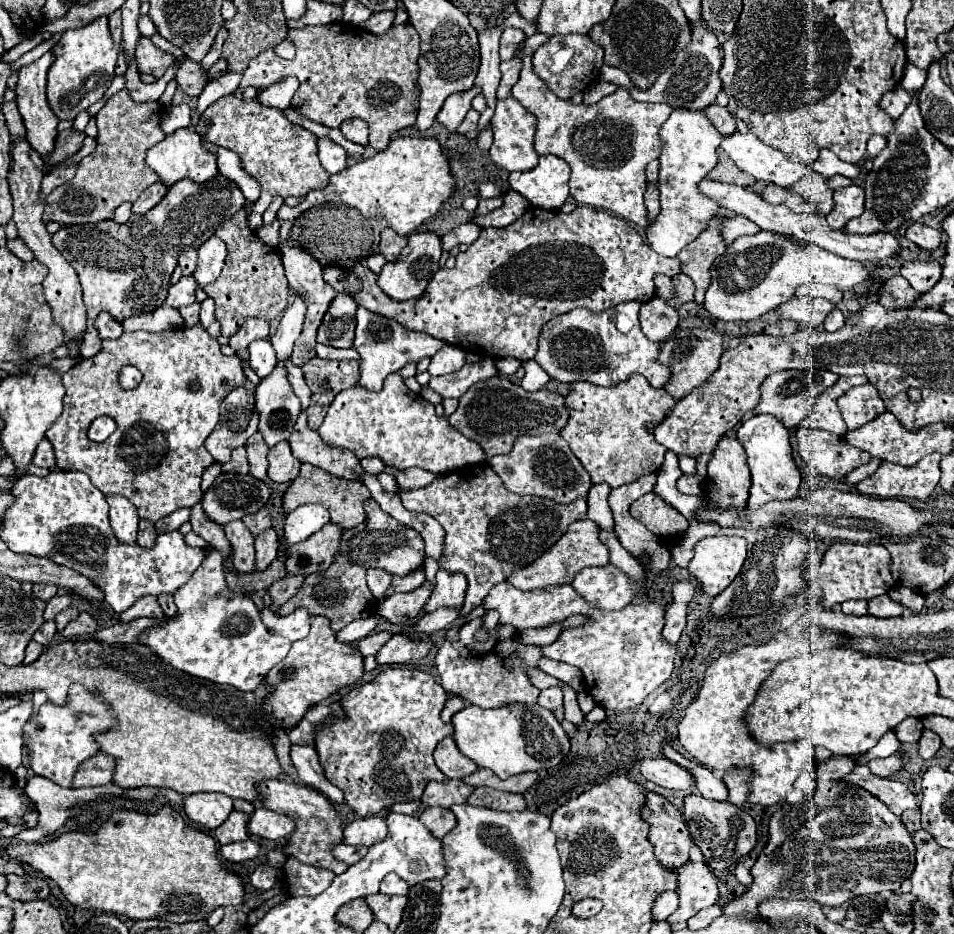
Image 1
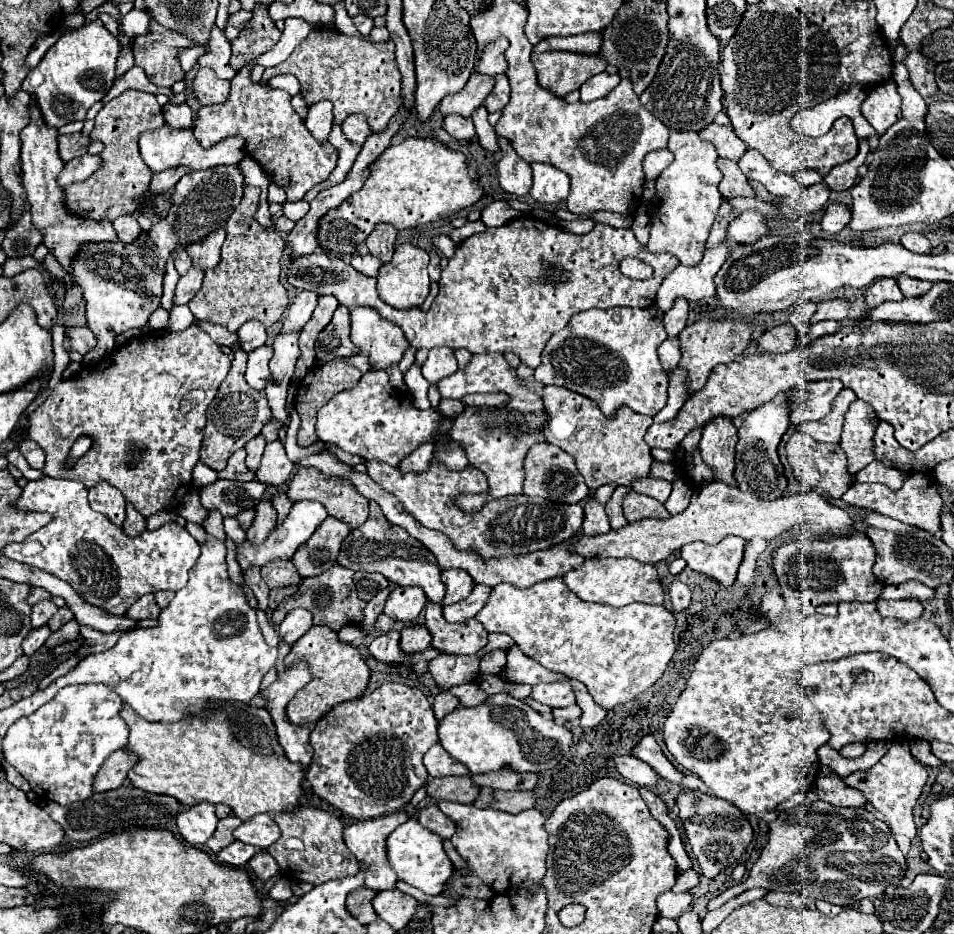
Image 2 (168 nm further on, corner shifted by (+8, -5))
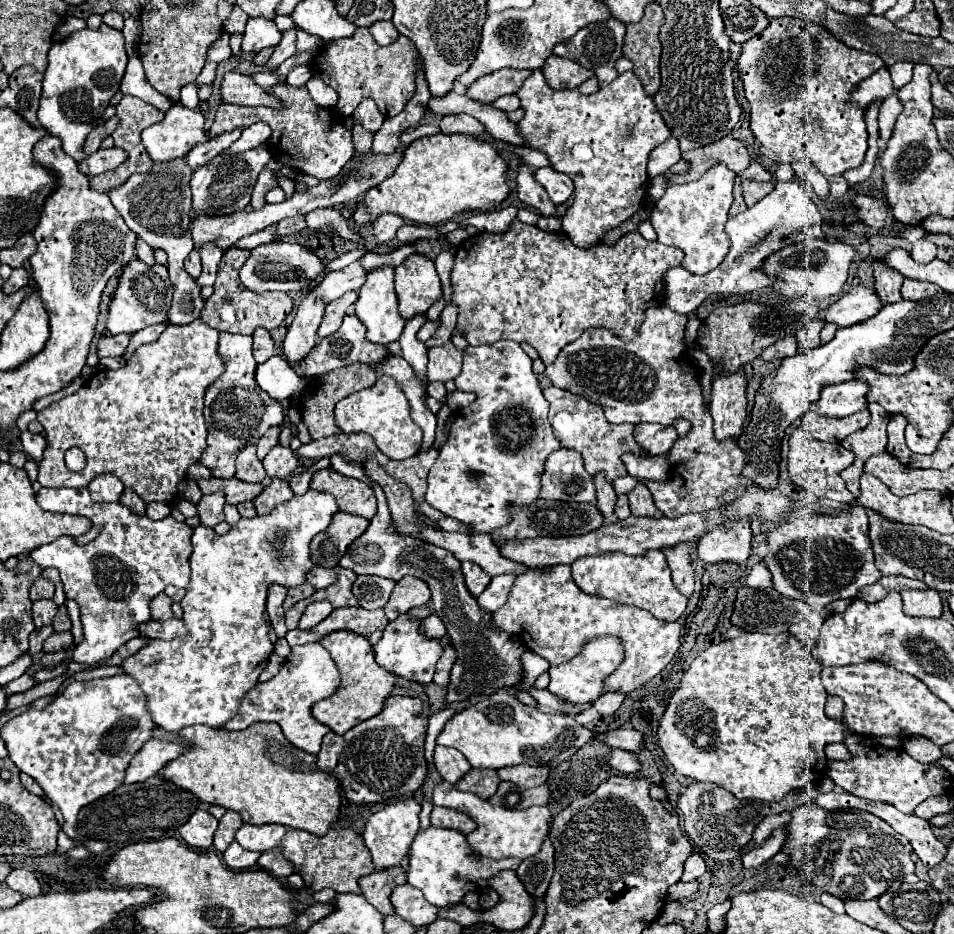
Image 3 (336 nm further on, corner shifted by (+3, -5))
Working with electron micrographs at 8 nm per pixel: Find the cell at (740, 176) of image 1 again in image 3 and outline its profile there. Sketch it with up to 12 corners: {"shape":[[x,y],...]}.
{"shape":[[742,182],[742,194],[748,206],[772,192],[772,182]]}

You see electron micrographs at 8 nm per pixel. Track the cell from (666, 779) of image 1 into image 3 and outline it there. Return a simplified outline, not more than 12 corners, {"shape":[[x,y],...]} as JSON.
{"shape":[[612,750],[608,764],[626,776],[642,776],[636,754]]}

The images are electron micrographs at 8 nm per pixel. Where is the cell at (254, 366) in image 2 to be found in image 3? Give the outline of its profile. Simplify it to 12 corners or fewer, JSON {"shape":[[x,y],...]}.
{"shape":[[284,356],[256,368],[258,386],[276,400],[306,388]]}

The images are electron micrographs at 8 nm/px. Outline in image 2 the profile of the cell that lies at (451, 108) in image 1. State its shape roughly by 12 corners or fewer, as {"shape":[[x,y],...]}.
{"shape":[[473,72],[461,92],[441,100],[439,110],[471,116],[491,94],[493,76]]}

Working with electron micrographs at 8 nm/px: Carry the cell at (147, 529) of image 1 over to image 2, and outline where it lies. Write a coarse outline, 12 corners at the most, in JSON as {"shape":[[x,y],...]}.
{"shape":[[127,502],[123,530],[127,536],[139,536],[145,530],[145,518]]}

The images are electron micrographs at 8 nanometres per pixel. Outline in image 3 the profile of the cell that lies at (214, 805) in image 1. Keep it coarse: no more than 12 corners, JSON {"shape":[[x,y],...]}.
{"shape":[[196,810],[180,826],[186,844],[208,850],[218,820]]}

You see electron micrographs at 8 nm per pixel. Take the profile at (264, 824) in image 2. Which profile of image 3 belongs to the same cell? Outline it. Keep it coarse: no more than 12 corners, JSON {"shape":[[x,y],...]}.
{"shape":[[242,824],[236,842],[246,850],[276,848],[286,826]]}

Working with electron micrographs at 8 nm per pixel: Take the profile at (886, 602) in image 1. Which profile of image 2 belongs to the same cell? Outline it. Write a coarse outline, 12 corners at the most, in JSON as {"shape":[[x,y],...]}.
{"shape":[[877,600],[879,614],[897,620],[917,620],[919,600]]}

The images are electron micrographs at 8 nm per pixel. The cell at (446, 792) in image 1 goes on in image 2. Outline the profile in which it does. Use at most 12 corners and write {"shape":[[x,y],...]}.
{"shape":[[471,776],[433,778],[429,796],[471,804],[479,786]]}

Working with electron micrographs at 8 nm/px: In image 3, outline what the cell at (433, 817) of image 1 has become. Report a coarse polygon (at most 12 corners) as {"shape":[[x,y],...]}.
{"shape":[[434,806],[432,826],[468,834],[476,828],[470,816]]}

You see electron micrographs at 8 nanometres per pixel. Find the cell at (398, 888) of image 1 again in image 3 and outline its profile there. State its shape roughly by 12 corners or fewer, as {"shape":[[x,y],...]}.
{"shape":[[412,798],[370,816],[362,840],[378,872],[400,866],[420,828]]}

